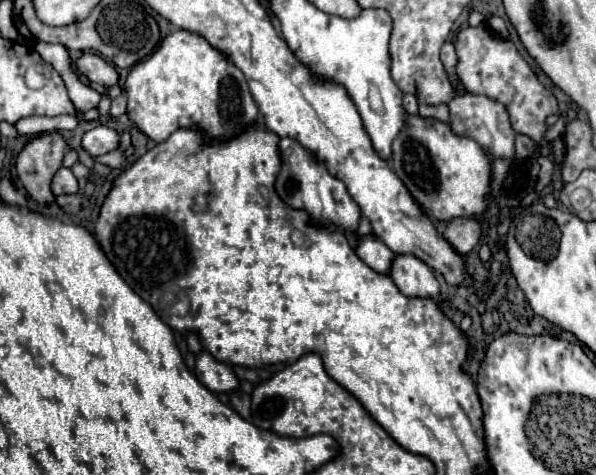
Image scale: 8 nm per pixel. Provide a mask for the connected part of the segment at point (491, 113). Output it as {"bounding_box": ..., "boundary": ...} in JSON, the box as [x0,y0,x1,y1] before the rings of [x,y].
{"bounding_box":[448,91,516,157],"boundary":[[[466,91],[462,95],[454,95],[452,101],[448,101],[448,107],[450,107],[450,125],[454,133],[474,139],[484,151],[492,153],[492,157],[514,157],[516,131],[512,129],[508,111],[502,103]]]}

